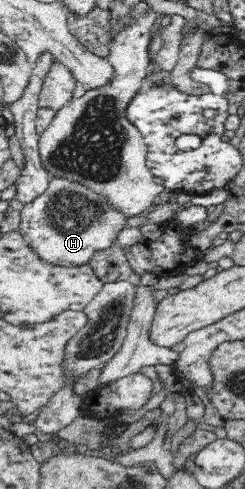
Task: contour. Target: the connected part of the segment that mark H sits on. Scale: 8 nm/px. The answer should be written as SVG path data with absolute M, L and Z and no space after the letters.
M55 175L50 177L45 193L41 193L28 204L23 204L23 208L19 212L21 224L17 231L23 235L25 242L29 242L29 250L33 250L43 262L65 268L84 266L95 254L115 245L117 235L126 229L129 219L124 213L115 209L104 195L80 183Z

